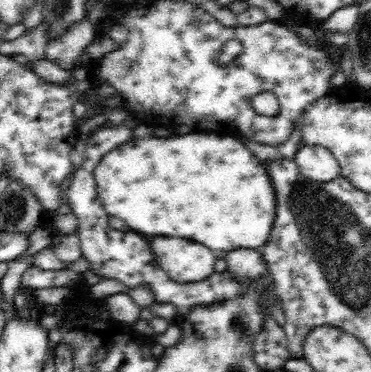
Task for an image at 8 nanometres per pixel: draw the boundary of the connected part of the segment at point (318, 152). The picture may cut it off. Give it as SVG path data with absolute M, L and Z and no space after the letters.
M305 146L296 152L294 160L301 174L313 181L331 182L341 176L337 158L326 147Z

